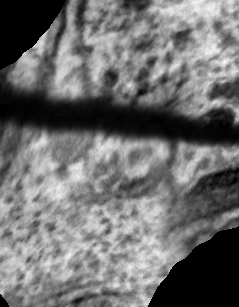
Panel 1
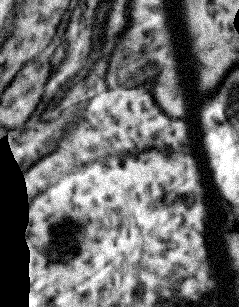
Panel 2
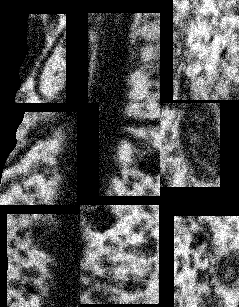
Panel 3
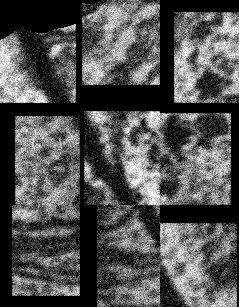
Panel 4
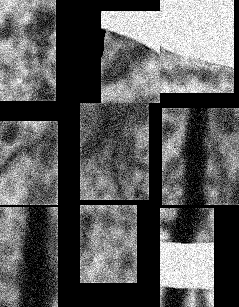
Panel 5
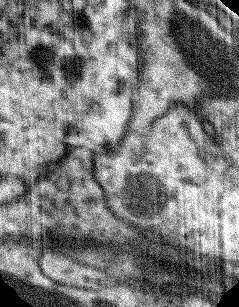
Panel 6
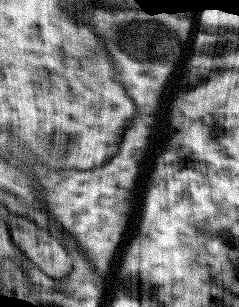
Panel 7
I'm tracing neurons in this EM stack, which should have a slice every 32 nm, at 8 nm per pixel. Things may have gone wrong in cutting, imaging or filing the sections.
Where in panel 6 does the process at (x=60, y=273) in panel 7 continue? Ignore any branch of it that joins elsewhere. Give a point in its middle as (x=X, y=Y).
(x=60, y=267)

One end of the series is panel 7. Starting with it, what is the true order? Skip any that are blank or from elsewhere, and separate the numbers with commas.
7, 2, 5, 4, 6, 1, 3

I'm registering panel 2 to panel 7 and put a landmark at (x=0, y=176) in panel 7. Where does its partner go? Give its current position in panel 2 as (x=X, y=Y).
(x=82, y=37)

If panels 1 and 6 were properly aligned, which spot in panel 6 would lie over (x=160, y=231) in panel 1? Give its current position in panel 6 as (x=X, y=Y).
(x=238, y=96)

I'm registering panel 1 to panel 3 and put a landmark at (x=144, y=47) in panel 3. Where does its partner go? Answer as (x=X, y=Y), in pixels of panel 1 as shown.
(x=66, y=170)

